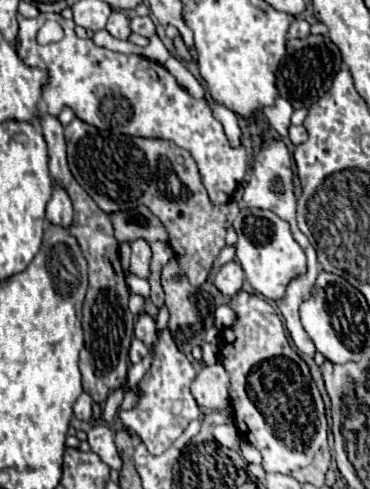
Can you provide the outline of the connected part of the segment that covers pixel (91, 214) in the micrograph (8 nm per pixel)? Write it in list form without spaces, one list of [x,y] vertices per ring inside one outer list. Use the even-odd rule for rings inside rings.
[[[41,116],[41,128],[45,142],[49,146],[49,170],[53,182],[61,182],[65,186],[71,202],[73,202],[73,224],[69,232],[77,238],[81,252],[89,264],[89,296],[83,302],[83,332],[85,332],[85,346],[79,354],[79,370],[83,376],[83,390],[91,394],[97,404],[105,404],[107,396],[121,388],[127,380],[127,366],[129,366],[129,344],[133,340],[133,326],[135,318],[127,308],[129,300],[129,286],[125,284],[125,272],[119,262],[119,244],[113,236],[113,226],[109,216],[89,198],[85,190],[77,184],[73,174],[67,166],[65,154],[65,138],[61,122],[51,116]]]

